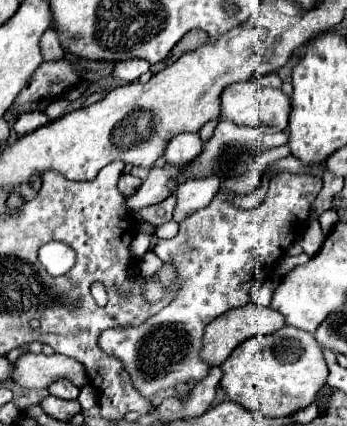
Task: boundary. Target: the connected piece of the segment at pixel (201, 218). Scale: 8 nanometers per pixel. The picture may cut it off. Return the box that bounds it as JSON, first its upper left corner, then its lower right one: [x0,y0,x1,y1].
[101,172,323,400]

